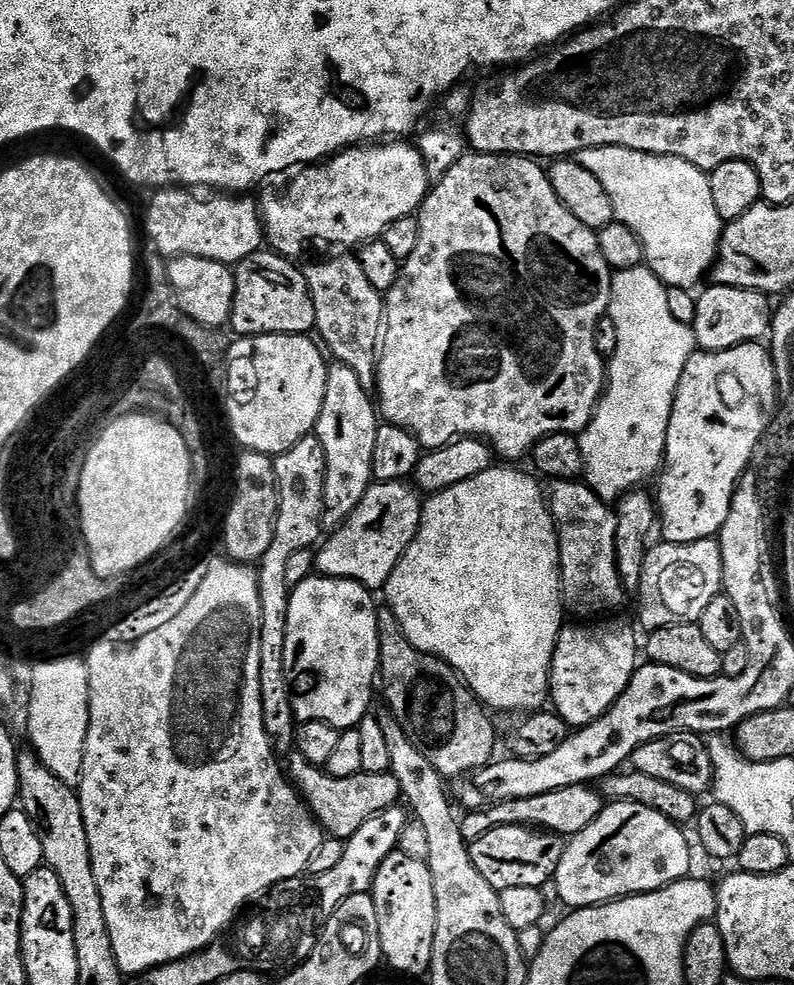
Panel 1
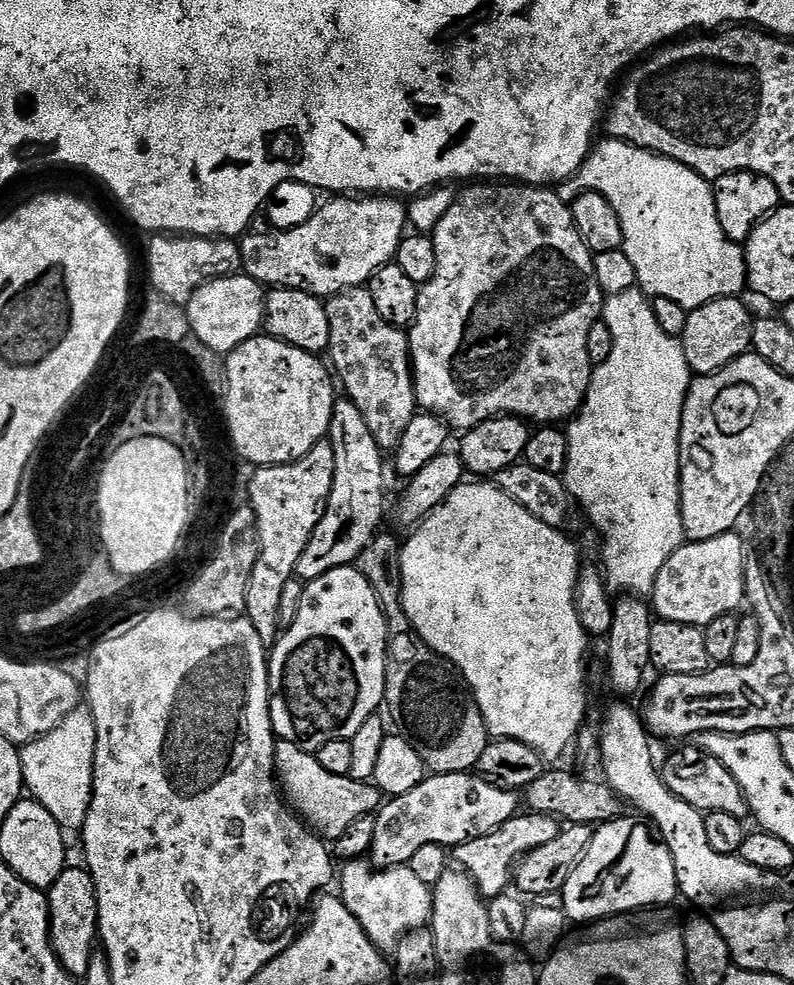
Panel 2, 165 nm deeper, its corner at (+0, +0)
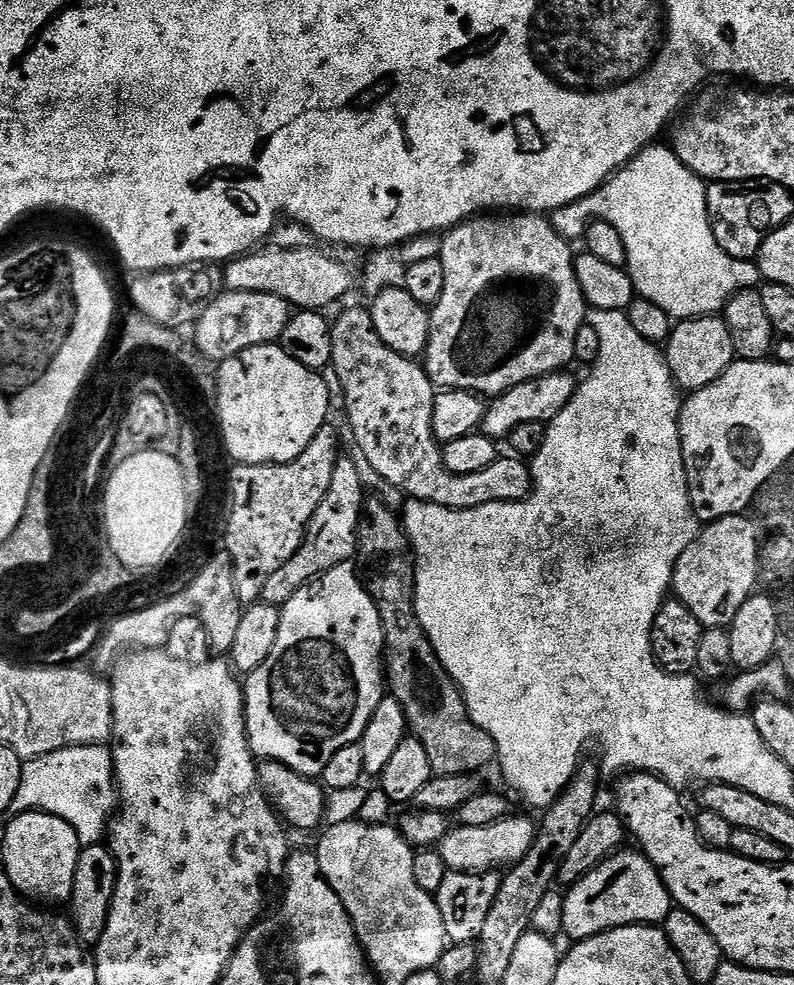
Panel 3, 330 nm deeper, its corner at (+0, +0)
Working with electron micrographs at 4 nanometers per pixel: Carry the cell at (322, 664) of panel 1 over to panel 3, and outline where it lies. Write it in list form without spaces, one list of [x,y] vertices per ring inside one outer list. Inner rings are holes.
[[[355,563],[339,564],[322,573],[317,580],[312,580],[306,586],[290,598],[280,608],[280,625],[278,626],[278,642],[274,642],[274,650],[270,650],[270,658],[258,666],[258,670],[247,673],[244,689],[244,717],[248,723],[248,745],[252,748],[253,756],[260,760],[273,760],[280,762],[302,776],[311,778],[323,777],[326,770],[326,762],[342,750],[342,746],[350,746],[357,743],[360,736],[366,730],[366,722],[370,722],[370,714],[378,710],[378,702],[386,695],[386,669],[384,666],[384,627],[380,621],[380,612],[372,601],[372,595],[364,589],[364,583],[360,581],[360,573],[356,571]]]

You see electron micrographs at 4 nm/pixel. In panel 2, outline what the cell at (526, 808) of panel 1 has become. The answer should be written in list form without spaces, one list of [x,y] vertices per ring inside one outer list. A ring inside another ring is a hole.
[[[525,811],[510,817],[506,822],[502,822],[494,831],[468,840],[464,844],[459,844],[454,848],[456,860],[461,869],[468,873],[480,895],[485,898],[505,895],[507,886],[513,879],[514,861],[529,852],[532,848],[546,846],[546,842],[554,842],[558,838],[562,824],[555,816],[546,816],[537,812]]]

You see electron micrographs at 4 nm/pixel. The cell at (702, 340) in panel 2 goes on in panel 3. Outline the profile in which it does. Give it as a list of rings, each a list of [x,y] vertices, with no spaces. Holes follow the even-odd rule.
[[[719,315],[698,316],[695,320],[681,320],[673,327],[666,345],[666,359],[677,389],[691,394],[717,380],[737,359],[737,354],[723,318]]]

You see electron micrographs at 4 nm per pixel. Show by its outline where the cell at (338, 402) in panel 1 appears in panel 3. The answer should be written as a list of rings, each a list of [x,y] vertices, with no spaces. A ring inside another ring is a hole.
[[[347,458],[336,461],[334,474],[330,478],[330,490],[326,490],[326,498],[322,498],[314,518],[308,524],[302,546],[296,551],[294,558],[290,558],[290,562],[286,562],[286,566],[280,567],[266,582],[263,603],[282,606],[290,602],[290,598],[294,598],[294,594],[298,594],[302,586],[317,580],[322,573],[329,572],[334,566],[349,563],[355,557],[360,538],[360,521],[366,507],[364,480],[360,477],[361,465],[357,464]]]

